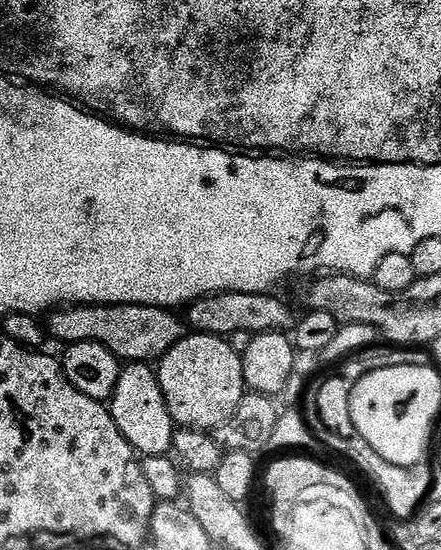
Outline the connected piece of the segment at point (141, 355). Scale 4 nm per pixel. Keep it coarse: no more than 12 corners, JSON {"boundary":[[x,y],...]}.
{"boundary":[[65,304],[47,330],[118,360],[160,360],[187,333],[163,306]]}

